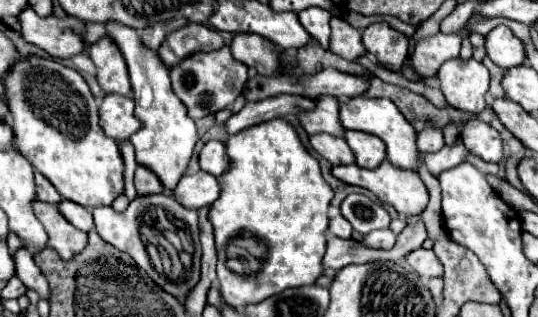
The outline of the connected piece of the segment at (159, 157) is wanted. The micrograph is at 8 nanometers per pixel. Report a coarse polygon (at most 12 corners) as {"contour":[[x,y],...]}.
{"contour":[[106,23],[128,63],[136,163],[174,197],[198,131],[168,67],[138,33]]}

